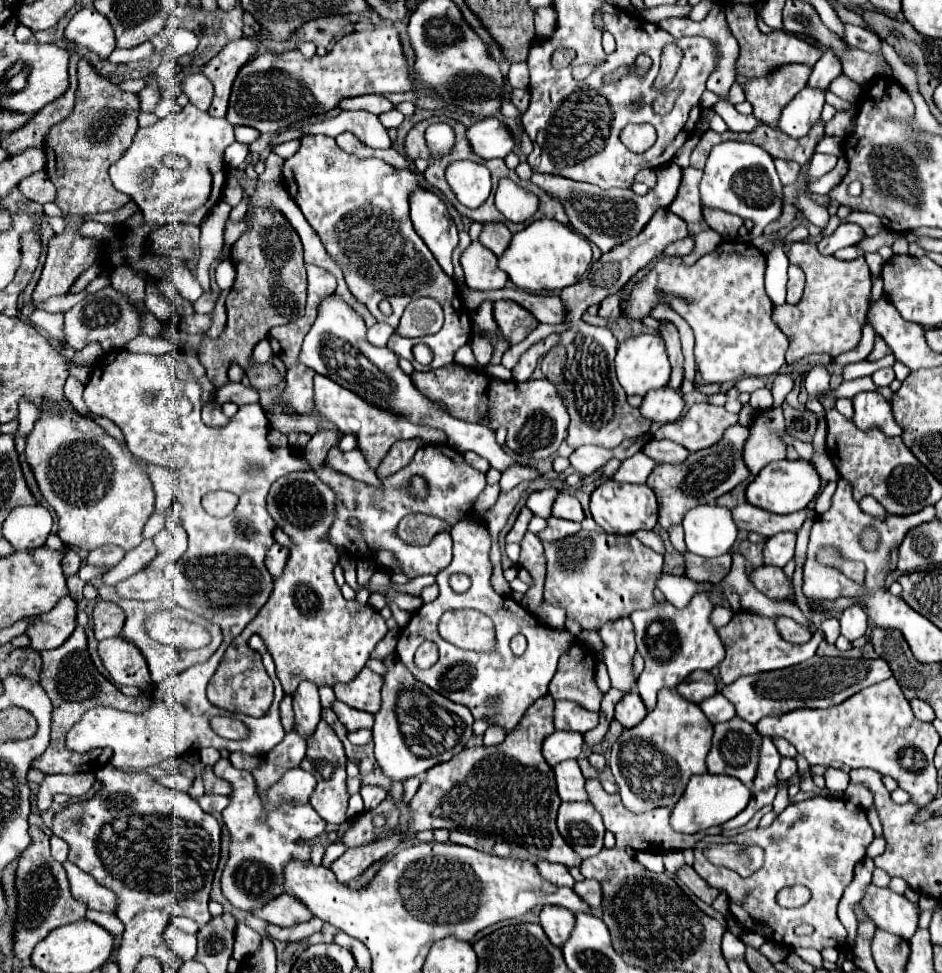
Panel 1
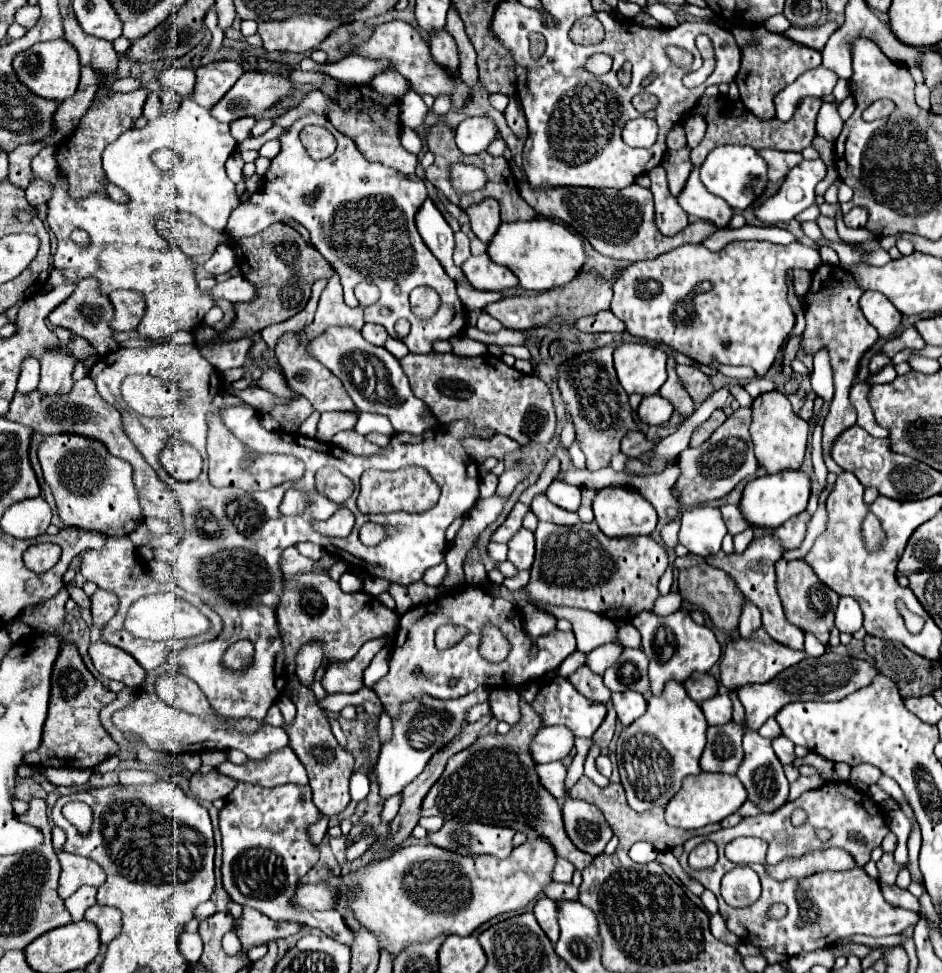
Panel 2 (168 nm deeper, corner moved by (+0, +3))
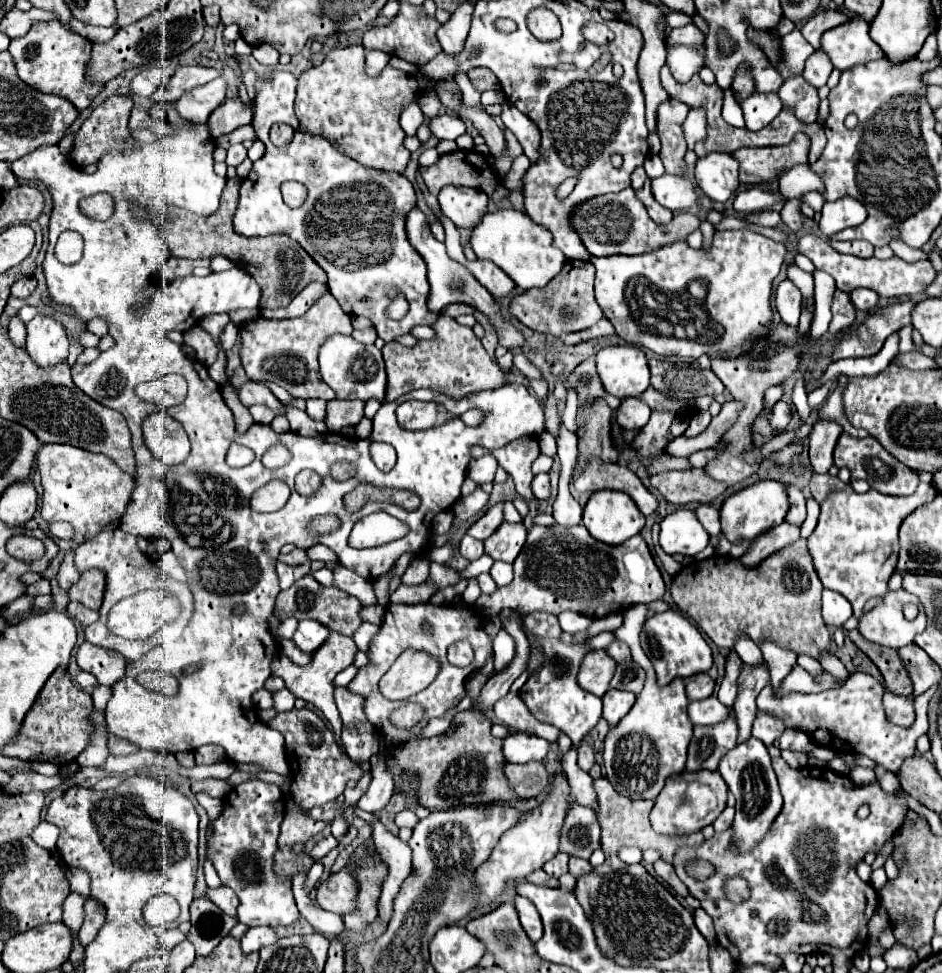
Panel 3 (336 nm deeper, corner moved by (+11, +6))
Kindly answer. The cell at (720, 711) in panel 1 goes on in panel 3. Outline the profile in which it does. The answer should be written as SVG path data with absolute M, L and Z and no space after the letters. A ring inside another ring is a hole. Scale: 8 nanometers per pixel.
M715 697L689 703L689 719L693 725L717 725L729 717L729 709Z

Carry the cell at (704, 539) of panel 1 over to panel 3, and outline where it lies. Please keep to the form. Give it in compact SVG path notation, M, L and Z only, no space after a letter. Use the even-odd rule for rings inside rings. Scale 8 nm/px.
M679 509L669 513L661 521L661 535L659 543L665 553L675 555L689 555L693 557L695 553L703 551L709 543L709 535L703 529L703 525L697 521L695 513L689 509Z

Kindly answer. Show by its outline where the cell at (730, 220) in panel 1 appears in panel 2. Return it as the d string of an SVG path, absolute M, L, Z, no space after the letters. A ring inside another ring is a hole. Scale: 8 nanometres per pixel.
M694 166L684 190L678 196L678 202L688 214L692 214L700 220L712 222L718 228L726 228L734 216L734 210L722 198L710 194L704 188L704 184L700 182L700 176L698 176L698 166Z

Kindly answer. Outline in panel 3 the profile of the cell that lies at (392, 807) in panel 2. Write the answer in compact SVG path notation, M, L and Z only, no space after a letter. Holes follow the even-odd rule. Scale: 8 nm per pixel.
M355 807L355 815L373 825L375 849L379 857L383 857L383 863L387 865L387 881L383 881L383 893L379 899L379 917L383 919L383 925L387 925L393 913L393 899L401 883L411 873L411 849L399 837L391 835L373 813L365 813Z

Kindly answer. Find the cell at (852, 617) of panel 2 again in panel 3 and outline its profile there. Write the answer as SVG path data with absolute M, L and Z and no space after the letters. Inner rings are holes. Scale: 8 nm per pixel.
M823 589L823 619L827 625L843 627L843 623L853 615L851 603L835 591Z

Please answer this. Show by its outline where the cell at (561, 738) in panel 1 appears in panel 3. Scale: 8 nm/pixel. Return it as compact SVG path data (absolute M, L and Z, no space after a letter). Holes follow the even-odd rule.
M511 733L503 741L503 757L507 763L529 763L529 761L541 761L549 751L549 741L527 735L527 733Z

